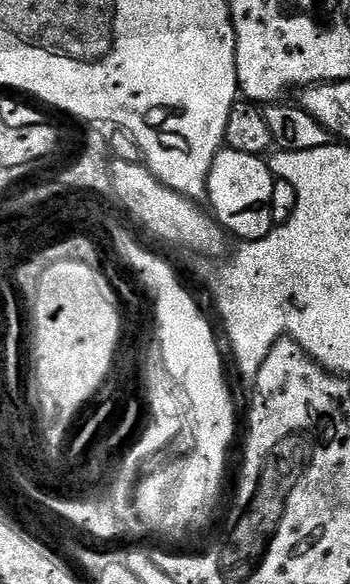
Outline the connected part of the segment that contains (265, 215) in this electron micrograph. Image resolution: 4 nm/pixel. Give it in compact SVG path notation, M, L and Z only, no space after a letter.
M223 147L211 163L209 177L205 181L208 208L226 234L234 233L238 242L258 241L267 236L275 226L271 215L271 195L275 174L269 170L264 156L247 155Z

